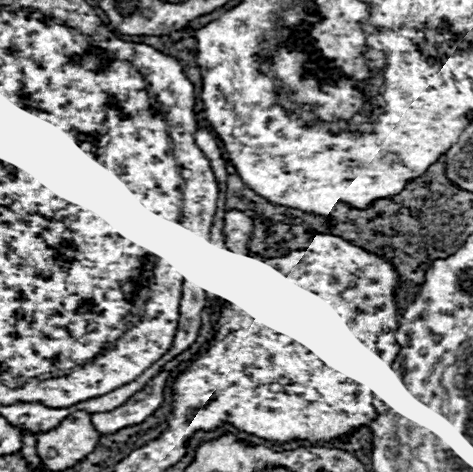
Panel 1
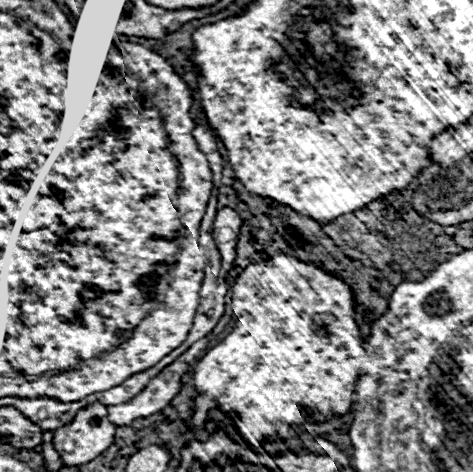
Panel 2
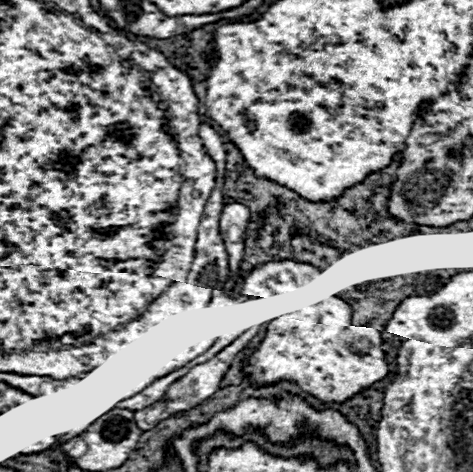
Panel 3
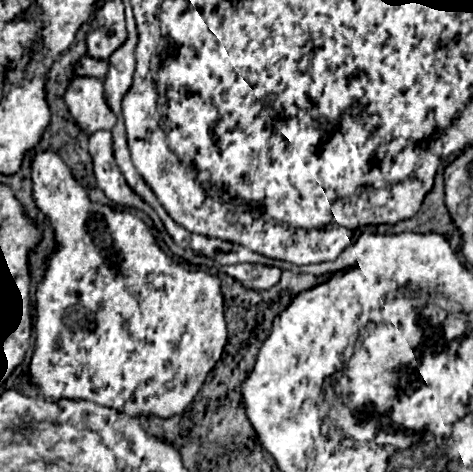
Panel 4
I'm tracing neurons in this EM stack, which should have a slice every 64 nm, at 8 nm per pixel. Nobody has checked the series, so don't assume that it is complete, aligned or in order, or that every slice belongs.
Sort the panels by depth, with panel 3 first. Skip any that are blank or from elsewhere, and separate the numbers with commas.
3, 2, 1, 4

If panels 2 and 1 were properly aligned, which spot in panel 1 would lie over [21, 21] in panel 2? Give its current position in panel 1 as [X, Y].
[50, 18]

